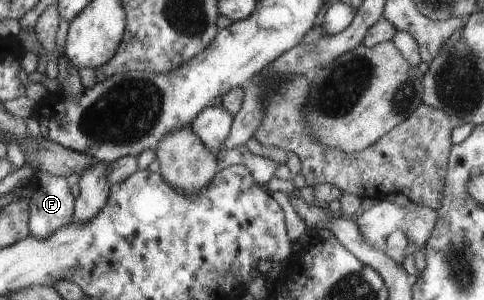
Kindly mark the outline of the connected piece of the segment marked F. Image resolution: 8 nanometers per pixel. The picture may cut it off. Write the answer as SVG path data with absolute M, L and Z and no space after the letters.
M40 171L35 173L38 188L27 200L29 235L37 239L50 236L52 232L72 220L75 198L70 193L66 177Z

